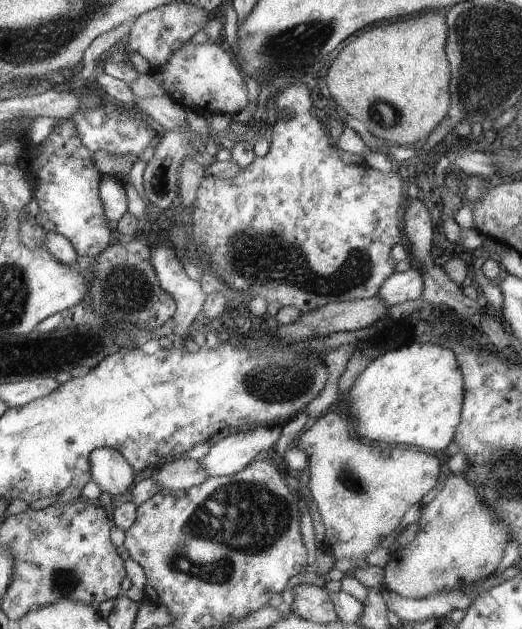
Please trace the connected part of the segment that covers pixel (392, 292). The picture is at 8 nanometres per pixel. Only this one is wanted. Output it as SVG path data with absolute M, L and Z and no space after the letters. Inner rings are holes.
M420 268L396 272L382 285L376 297L381 297L392 307L406 301L418 301L424 295L425 279Z

